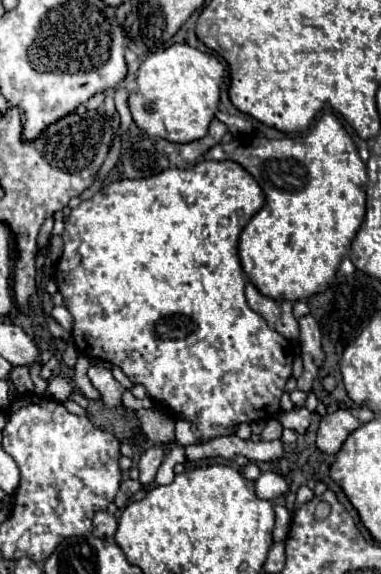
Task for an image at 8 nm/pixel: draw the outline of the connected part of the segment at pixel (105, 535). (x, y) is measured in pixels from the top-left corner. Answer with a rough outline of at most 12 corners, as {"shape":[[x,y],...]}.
{"shape":[[106,511],[94,515],[94,535],[112,539],[118,529],[114,515]]}

